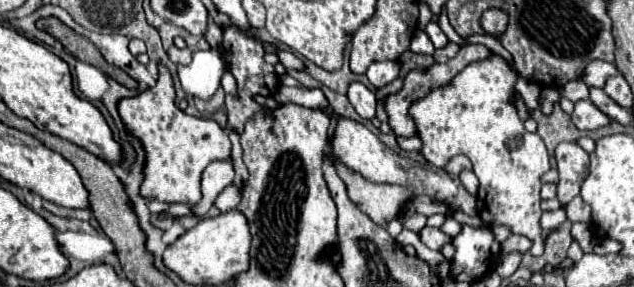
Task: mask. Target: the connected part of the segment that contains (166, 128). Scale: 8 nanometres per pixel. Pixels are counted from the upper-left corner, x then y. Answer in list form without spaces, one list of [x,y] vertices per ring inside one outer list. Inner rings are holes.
[[[159,66],[155,88],[119,102],[119,114],[127,130],[135,134],[147,150],[145,180],[141,184],[141,196],[145,198],[197,204],[201,200],[201,174],[207,164],[231,158],[231,140],[215,120],[195,118],[177,108],[173,80],[165,66]]]

